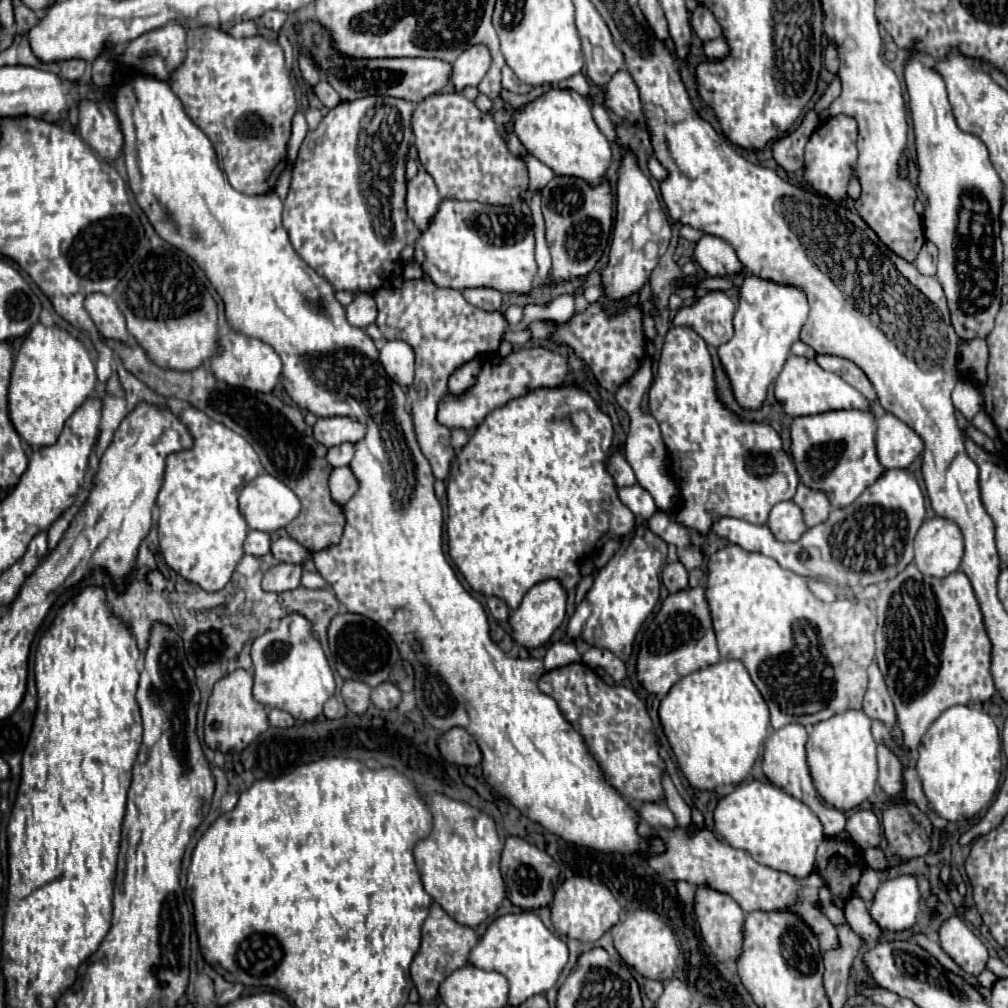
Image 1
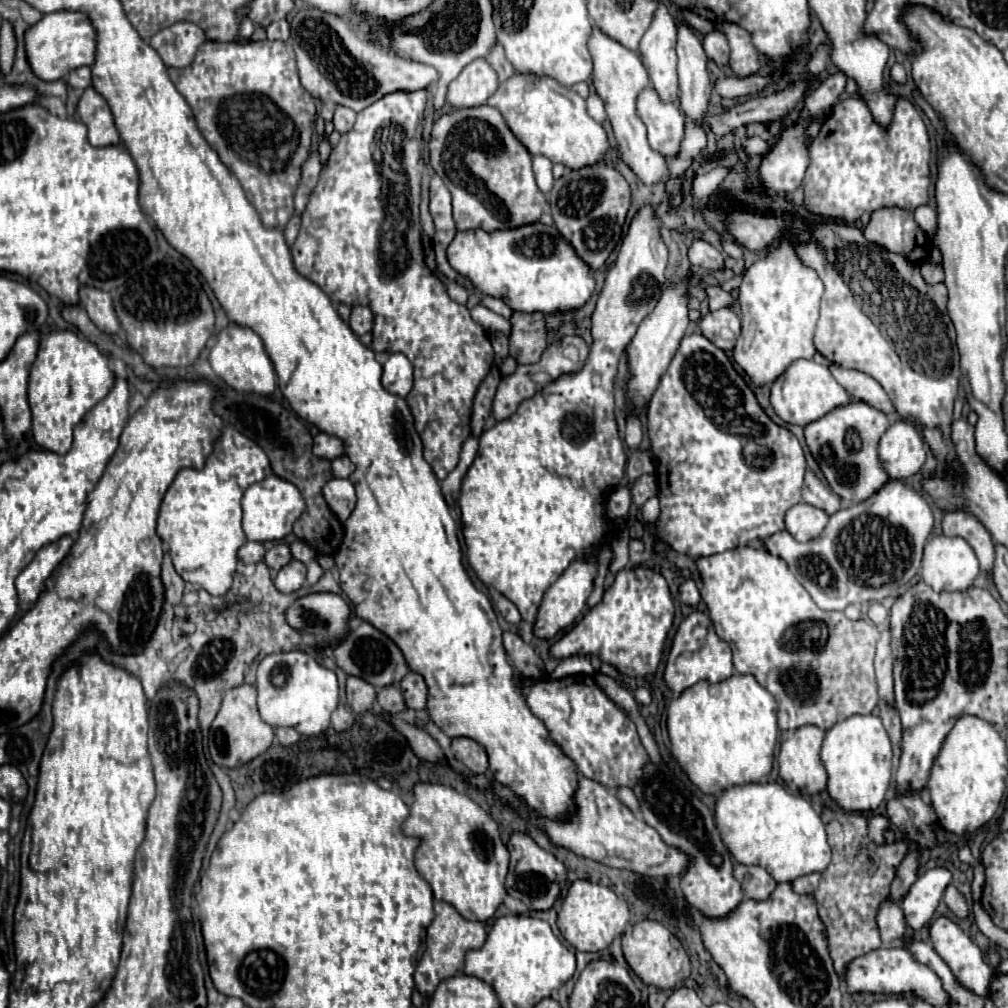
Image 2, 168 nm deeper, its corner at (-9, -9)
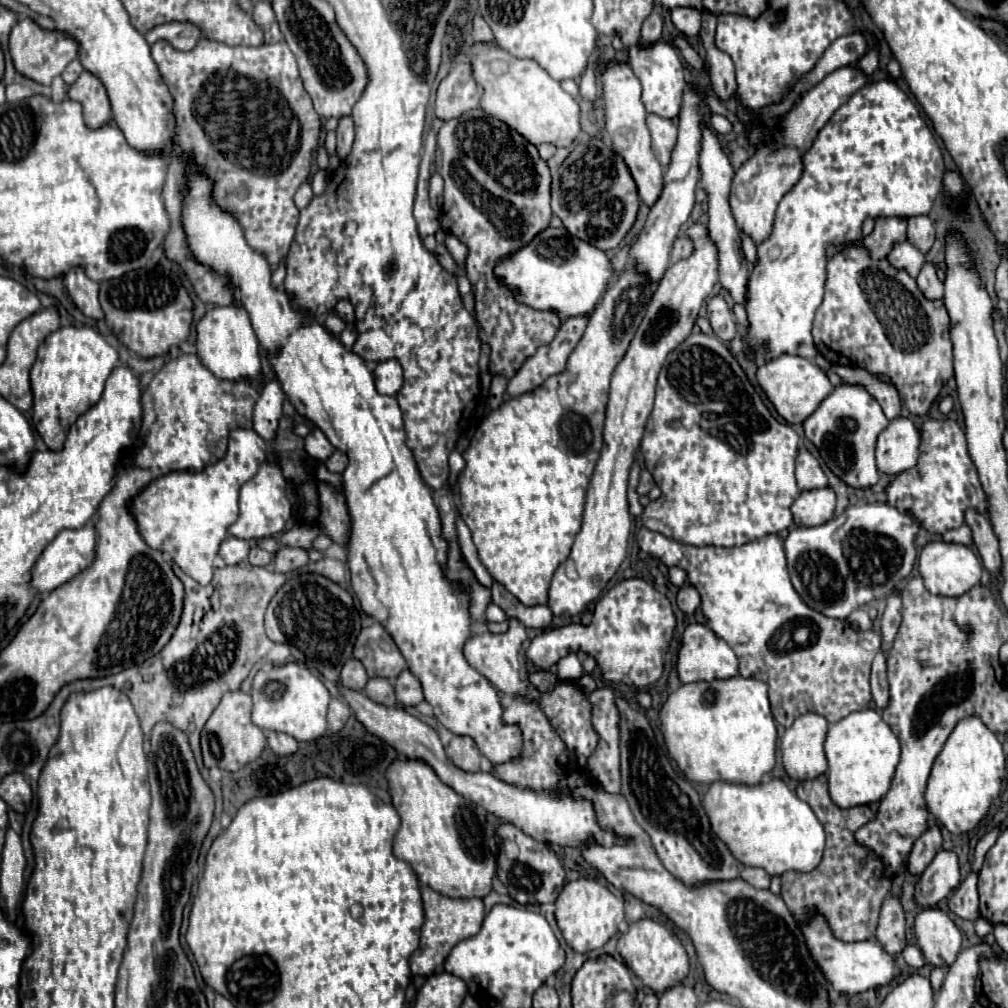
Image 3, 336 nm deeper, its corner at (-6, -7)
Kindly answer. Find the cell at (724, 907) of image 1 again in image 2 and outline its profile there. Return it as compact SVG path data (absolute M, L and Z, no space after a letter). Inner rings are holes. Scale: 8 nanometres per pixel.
M650 760L646 766L642 766L642 778L638 778L632 790L638 798L644 822L658 830L668 846L682 850L690 858L686 870L680 874L680 888L688 904L710 918L720 918L734 910L744 898L742 886L732 874L734 860L720 840L714 814L708 810L708 806L694 794L688 784L678 780L666 764L654 764Z

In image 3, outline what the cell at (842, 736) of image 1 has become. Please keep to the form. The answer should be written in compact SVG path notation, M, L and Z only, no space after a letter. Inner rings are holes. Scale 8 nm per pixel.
M865 708L859 712L851 712L835 724L829 724L825 756L829 762L827 780L833 802L839 808L871 804L879 802L891 786L891 778L899 762L899 740L883 722L877 710Z

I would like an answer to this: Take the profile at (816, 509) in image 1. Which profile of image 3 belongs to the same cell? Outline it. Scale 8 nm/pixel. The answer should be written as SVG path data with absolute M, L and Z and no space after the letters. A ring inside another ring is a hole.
M805 448L799 450L795 474L797 474L797 486L803 492L805 490L819 490L819 488L827 486L827 476L823 474L819 462Z

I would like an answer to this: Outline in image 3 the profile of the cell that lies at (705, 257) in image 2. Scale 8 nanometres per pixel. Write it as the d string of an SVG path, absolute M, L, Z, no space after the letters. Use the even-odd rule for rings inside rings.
M677 238L671 252L671 262L677 262L681 258L687 258L693 254L693 242L689 238Z

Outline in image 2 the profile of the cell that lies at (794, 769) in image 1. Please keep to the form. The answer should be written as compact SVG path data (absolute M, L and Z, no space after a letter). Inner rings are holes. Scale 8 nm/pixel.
M800 726L780 744L780 776L792 792L818 794L826 788L826 770L820 760L820 748L826 732L818 726Z

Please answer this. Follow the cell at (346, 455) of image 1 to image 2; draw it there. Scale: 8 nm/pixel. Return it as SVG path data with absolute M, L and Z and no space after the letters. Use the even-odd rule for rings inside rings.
M340 456L340 458L332 460L332 474L336 478L348 478L352 472L354 472L354 464L346 456Z

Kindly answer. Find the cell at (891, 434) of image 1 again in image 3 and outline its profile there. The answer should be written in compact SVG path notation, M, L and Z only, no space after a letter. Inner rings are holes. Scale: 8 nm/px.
M897 416L877 438L877 468L889 476L913 468L919 460L921 436L909 418Z

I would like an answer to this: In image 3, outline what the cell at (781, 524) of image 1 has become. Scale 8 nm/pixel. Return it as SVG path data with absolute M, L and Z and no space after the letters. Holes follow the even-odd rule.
M829 486L801 492L801 496L791 504L791 512L795 526L821 526L833 518L835 492Z

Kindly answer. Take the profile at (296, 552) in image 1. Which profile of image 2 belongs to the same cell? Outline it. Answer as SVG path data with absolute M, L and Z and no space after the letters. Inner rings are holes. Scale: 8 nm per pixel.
M280 544L280 546L274 546L270 548L266 554L264 554L264 564L268 568L274 568L274 570L280 570L284 564L288 564L292 560L292 554L288 550L286 544Z

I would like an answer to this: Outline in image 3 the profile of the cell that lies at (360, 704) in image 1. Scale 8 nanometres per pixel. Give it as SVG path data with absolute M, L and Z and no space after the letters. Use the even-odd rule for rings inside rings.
M347 660L343 670L341 670L341 684L349 690L363 690L365 684L367 684L369 676L365 674L365 668L363 664L359 664L359 660Z

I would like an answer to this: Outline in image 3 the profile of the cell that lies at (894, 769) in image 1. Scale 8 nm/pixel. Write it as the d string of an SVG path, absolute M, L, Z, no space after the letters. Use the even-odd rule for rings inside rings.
M929 818L929 824L927 824L927 830L915 840L913 848L911 848L911 854L909 854L909 872L911 874L921 874L923 868L927 868L927 864L935 858L937 850L941 848L941 832L939 832L939 826L933 818Z

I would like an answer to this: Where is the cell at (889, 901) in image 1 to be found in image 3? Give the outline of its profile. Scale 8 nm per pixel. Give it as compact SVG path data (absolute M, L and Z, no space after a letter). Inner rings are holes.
M941 850L923 870L915 884L915 902L921 908L933 908L951 890L959 886L959 862L953 852Z

